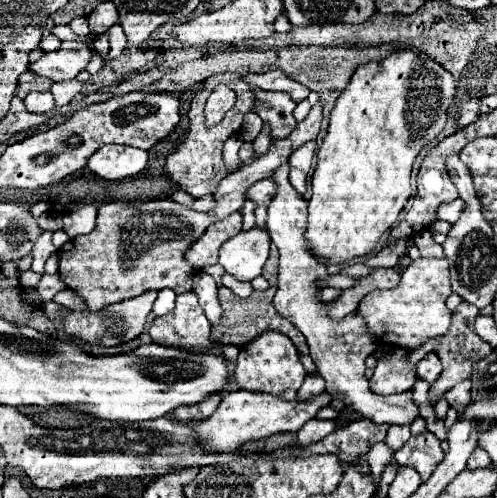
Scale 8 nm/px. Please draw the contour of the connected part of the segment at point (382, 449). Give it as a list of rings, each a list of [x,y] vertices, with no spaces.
[[[384,442],[374,444],[374,446],[370,448],[370,452],[366,454],[366,462],[370,464],[370,472],[372,472],[372,476],[374,476],[376,480],[382,476],[384,466],[386,466],[388,462],[392,462],[392,460],[394,460],[394,450],[392,450],[390,446],[386,446]]]

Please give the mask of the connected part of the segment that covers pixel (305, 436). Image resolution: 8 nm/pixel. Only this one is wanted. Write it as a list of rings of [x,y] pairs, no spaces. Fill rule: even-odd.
[[[314,418],[314,420],[306,422],[306,424],[300,428],[296,444],[298,444],[298,446],[308,446],[308,444],[312,444],[312,442],[320,442],[320,440],[326,438],[330,432],[334,432],[334,428],[336,428],[336,420],[318,420],[318,418]]]

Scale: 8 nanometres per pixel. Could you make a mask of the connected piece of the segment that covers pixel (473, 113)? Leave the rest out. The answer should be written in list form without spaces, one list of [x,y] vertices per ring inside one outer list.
[[[470,100],[460,108],[460,116],[458,116],[458,128],[466,128],[470,122],[474,122],[480,112],[478,112],[478,104],[480,100]]]

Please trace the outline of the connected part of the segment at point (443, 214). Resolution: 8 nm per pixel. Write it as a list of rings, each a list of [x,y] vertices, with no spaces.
[[[460,198],[454,200],[454,202],[450,202],[450,204],[442,204],[442,206],[438,208],[438,218],[440,218],[440,220],[446,220],[446,222],[450,222],[450,224],[456,224],[458,218],[460,218],[462,208],[464,208],[464,202],[462,202]]]

